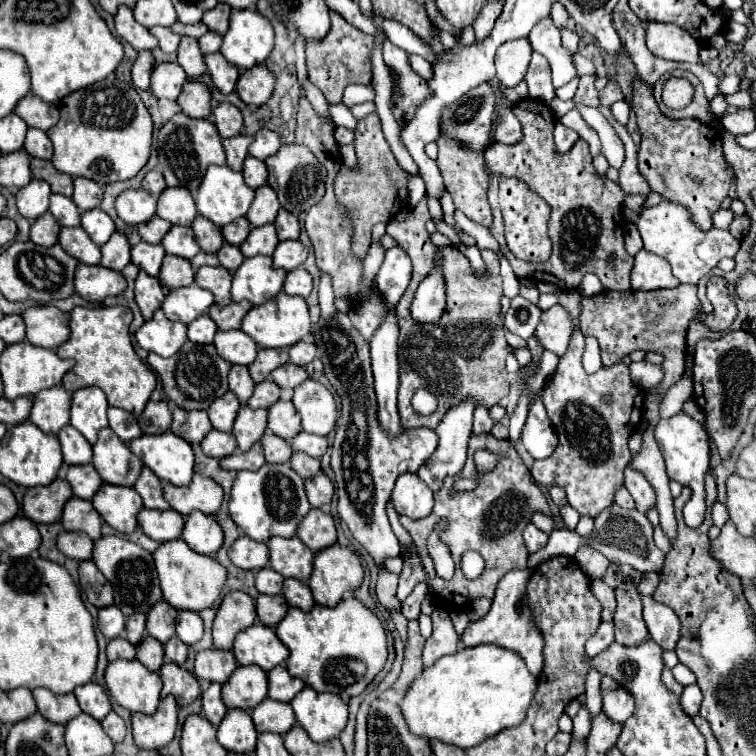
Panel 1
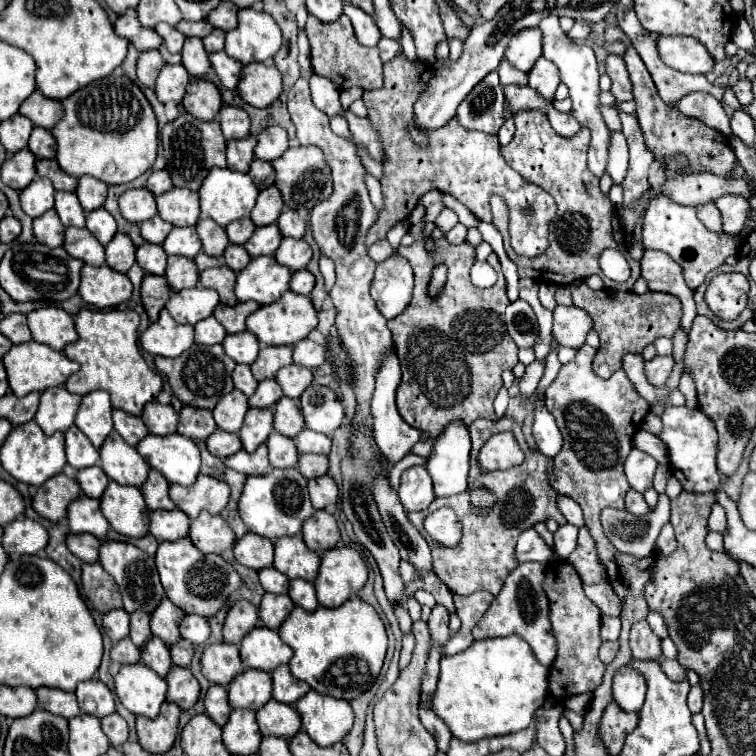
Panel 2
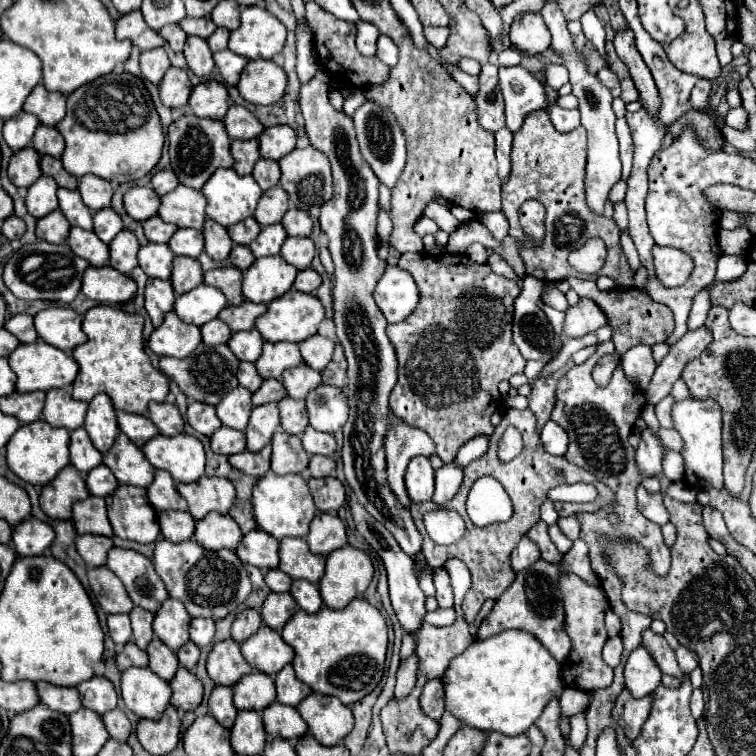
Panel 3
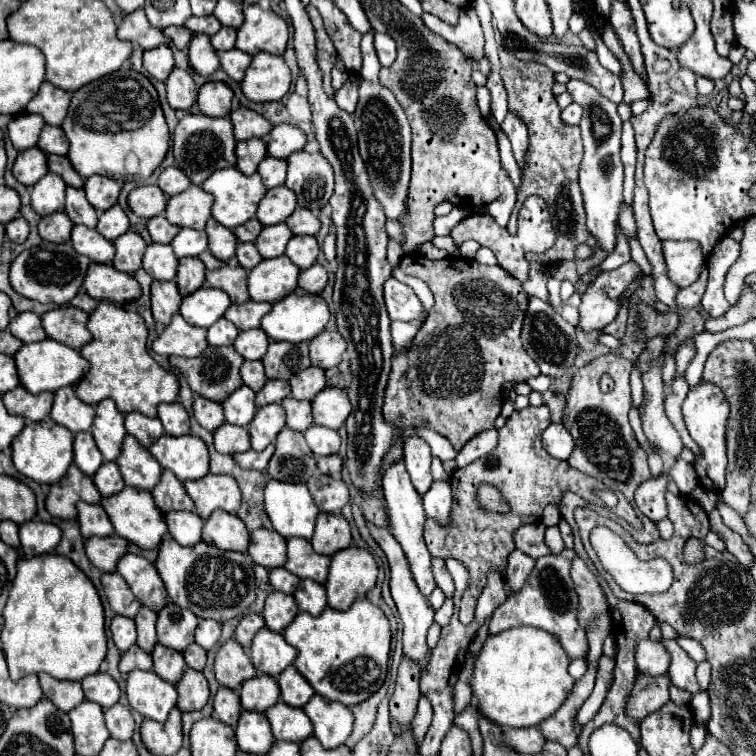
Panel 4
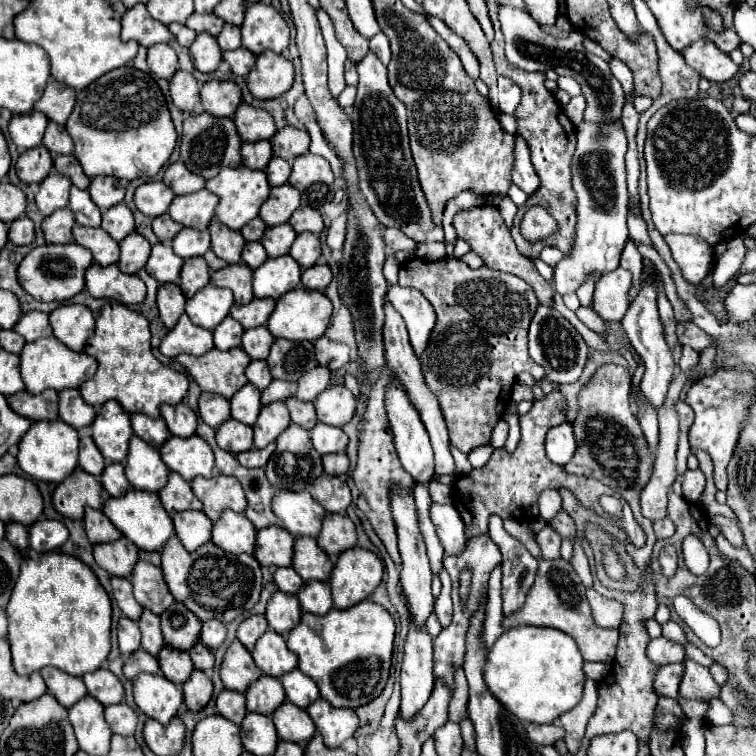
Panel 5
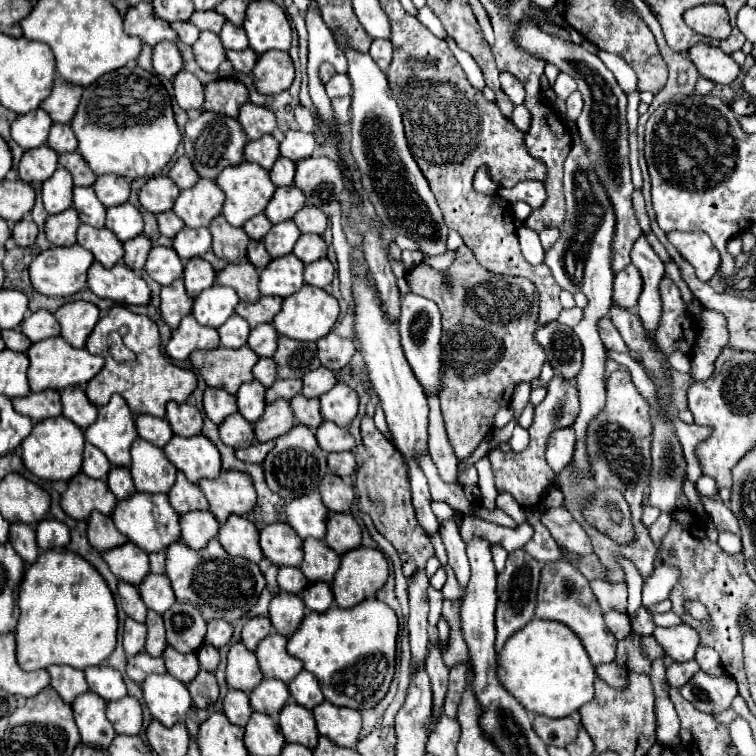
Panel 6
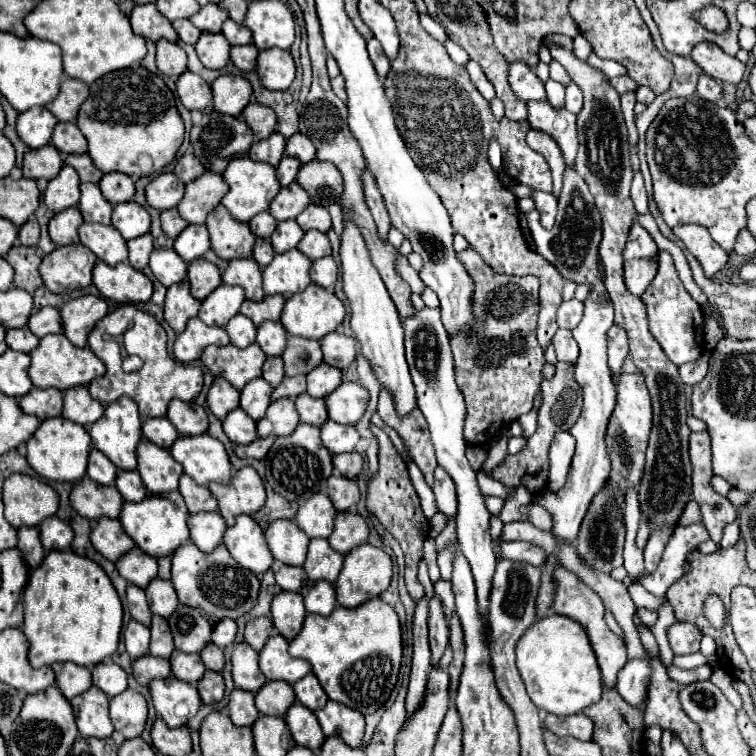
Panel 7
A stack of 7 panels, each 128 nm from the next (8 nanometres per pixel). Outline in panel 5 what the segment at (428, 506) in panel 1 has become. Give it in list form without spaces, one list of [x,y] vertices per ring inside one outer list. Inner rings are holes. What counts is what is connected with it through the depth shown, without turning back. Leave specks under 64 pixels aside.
[[[392,380],[392,384],[386,390],[386,412],[388,412],[390,428],[394,432],[396,452],[400,456],[400,462],[402,462],[404,470],[414,478],[416,484],[430,484],[430,480],[434,476],[434,454],[432,454],[430,438],[428,438],[428,432],[426,432],[424,424],[420,422],[420,416],[418,416],[416,408],[406,398],[406,392],[404,392],[404,388],[398,380]]]

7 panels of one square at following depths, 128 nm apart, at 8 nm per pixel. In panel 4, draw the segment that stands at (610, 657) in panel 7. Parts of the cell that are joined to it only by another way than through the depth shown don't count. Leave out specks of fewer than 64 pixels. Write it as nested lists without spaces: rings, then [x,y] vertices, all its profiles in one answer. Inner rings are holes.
[[[562,550],[560,554],[548,554],[548,556],[538,558],[524,588],[520,592],[512,592],[506,598],[506,602],[494,610],[490,624],[488,624],[488,634],[498,634],[514,626],[534,626],[534,628],[554,634],[560,640],[570,660],[586,658],[588,640],[576,618],[578,596],[576,596],[576,590],[570,578],[570,566],[574,558],[576,558],[574,550]]]

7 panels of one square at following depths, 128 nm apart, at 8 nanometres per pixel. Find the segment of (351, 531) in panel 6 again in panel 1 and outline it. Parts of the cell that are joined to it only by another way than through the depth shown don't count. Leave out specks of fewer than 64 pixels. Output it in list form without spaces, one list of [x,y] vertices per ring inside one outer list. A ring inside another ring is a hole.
[[[312,508],[308,516],[304,516],[304,520],[298,524],[296,534],[312,552],[328,548],[337,542],[334,519],[320,508]]]

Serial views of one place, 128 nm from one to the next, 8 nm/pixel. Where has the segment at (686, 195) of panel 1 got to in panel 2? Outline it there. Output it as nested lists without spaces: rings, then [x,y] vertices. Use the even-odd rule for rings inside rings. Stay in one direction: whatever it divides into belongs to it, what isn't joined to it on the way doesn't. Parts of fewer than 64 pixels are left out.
[[[632,46],[624,54],[624,62],[626,62],[630,82],[632,82],[636,118],[638,118],[638,124],[642,128],[646,148],[654,154],[656,162],[666,166],[668,158],[682,154],[686,158],[686,162],[688,162],[686,172],[712,172],[712,174],[722,176],[722,178],[730,176],[732,168],[736,164],[736,158],[734,158],[734,152],[728,146],[728,138],[724,134],[720,134],[718,130],[708,128],[704,122],[684,116],[678,108],[666,106],[660,100],[658,90],[656,90],[652,78],[648,76],[648,70],[644,68],[644,62],[640,60],[638,52]],[[708,202],[708,204],[700,204],[700,206],[696,206],[696,212],[698,212],[698,218],[706,224],[708,230],[712,230],[712,232],[720,232],[720,230],[722,230],[720,212],[718,212],[718,208],[716,208],[714,202]]]

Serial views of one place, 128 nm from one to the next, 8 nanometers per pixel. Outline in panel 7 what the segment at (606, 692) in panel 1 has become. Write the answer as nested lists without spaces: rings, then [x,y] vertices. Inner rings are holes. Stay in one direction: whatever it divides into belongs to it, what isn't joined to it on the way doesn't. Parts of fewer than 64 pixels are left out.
[[[674,622],[666,634],[668,634],[668,642],[674,654],[694,654],[700,650],[702,632],[694,624]]]

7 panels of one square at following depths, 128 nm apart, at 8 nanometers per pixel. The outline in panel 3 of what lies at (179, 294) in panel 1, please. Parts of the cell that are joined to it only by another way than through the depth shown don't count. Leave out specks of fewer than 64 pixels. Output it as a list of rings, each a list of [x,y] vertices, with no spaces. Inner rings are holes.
[[[200,284],[176,298],[174,312],[180,316],[180,320],[202,326],[208,320],[216,318],[224,306],[226,306],[224,294],[218,288]]]

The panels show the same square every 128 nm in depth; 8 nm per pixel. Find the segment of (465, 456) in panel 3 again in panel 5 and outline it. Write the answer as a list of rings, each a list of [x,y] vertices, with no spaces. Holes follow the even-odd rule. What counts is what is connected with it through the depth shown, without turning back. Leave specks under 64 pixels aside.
[[[486,444],[486,446],[480,446],[480,448],[474,448],[470,454],[468,454],[468,462],[472,464],[472,468],[480,468],[488,462],[488,458],[492,456],[494,448],[492,444]]]

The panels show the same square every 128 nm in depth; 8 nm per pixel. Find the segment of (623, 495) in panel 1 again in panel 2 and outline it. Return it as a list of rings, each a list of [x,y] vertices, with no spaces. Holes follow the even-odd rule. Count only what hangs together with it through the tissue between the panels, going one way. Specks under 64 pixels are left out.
[[[630,490],[626,494],[626,510],[632,512],[632,514],[636,514],[636,516],[644,516],[644,514],[650,512],[644,496],[640,492],[634,492],[634,490]]]

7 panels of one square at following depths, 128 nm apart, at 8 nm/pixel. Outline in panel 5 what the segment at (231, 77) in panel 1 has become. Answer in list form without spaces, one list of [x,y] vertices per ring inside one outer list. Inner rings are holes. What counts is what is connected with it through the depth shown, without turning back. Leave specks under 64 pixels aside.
[[[246,48],[226,50],[222,54],[222,58],[230,64],[230,70],[236,76],[248,76],[248,72],[254,68],[254,62],[256,62],[256,56],[252,52],[248,52]]]

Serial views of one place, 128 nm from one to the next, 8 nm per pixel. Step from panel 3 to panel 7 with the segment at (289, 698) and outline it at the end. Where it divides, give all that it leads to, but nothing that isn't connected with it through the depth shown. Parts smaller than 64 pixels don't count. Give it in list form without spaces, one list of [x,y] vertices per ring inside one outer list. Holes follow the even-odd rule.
[[[314,674],[304,676],[304,678],[298,680],[292,688],[294,688],[296,700],[298,700],[300,704],[304,704],[306,708],[310,708],[310,710],[318,710],[318,708],[322,708],[322,706],[328,702],[328,696],[326,696],[326,692],[322,690],[322,686],[320,686],[320,682],[316,680]]]

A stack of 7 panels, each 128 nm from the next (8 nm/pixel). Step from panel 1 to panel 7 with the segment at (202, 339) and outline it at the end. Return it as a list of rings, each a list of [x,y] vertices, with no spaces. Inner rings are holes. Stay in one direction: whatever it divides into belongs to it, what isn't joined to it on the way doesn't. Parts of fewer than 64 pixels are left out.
[[[236,314],[226,324],[226,332],[230,336],[230,344],[234,344],[238,348],[246,348],[256,340],[256,326],[252,324],[252,320],[244,318],[242,314]]]

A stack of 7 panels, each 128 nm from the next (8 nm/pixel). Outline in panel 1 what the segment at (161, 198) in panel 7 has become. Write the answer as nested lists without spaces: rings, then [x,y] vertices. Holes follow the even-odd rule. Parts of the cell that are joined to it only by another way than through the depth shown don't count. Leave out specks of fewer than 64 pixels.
[[[126,190],[116,198],[116,214],[130,226],[148,222],[156,212],[156,198],[152,194],[138,190]]]

